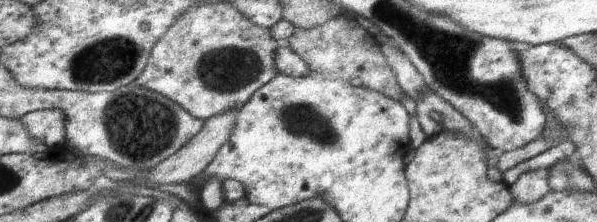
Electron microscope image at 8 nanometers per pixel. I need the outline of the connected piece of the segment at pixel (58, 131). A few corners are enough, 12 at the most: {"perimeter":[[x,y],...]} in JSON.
{"perimeter":[[35,110],[20,121],[35,142],[63,145],[62,111]]}

